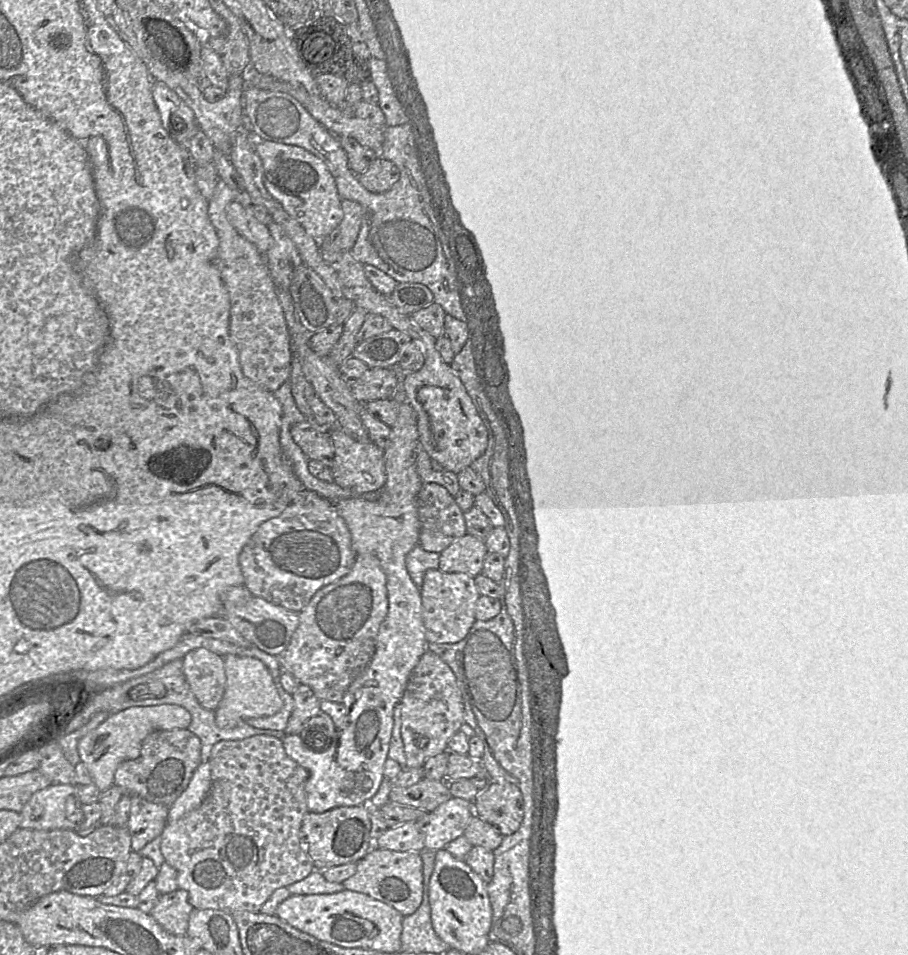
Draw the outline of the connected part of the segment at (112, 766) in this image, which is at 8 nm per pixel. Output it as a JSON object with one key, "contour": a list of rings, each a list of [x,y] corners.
{"contour":[[[176,704],[127,708],[110,714],[97,728],[80,739],[78,753],[102,793],[114,784],[115,771],[122,762],[139,757],[142,742],[150,733],[156,730],[186,729],[190,723],[190,713]]]}

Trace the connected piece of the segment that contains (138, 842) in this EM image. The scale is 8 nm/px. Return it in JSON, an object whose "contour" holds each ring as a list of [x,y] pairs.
{"contour":[[[129,795],[131,808],[126,828],[131,836],[131,849],[149,858],[157,868],[165,862],[160,850],[161,833],[167,824],[168,807]]]}

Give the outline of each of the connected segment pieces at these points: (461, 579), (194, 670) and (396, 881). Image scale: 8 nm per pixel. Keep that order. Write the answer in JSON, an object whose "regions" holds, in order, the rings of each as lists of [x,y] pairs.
{"regions":[[[[439,569],[426,571],[420,588],[422,620],[429,643],[456,643],[462,640],[475,618],[475,604],[480,593],[474,578],[466,573],[446,573]]],[[[201,647],[189,651],[182,663],[185,679],[198,702],[215,711],[226,688],[224,658]]],[[[372,848],[356,865],[355,874],[342,883],[345,890],[368,895],[394,908],[403,917],[413,914],[421,905],[423,865],[420,852],[398,852]]]]}

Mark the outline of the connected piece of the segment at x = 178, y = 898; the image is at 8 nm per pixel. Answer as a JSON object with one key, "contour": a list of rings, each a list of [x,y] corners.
{"contour":[[[178,888],[160,895],[149,914],[168,933],[184,936],[187,935],[189,916],[193,909],[188,901],[188,892]]]}

